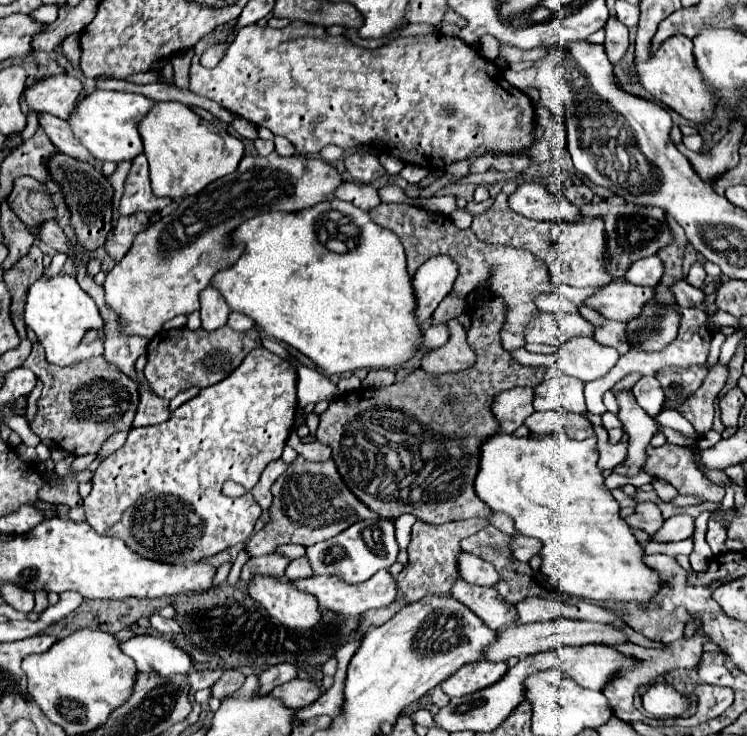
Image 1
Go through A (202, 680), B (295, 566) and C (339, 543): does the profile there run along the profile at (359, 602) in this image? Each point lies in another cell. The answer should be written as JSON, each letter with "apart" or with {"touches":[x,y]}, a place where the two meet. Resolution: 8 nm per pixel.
{"A":"apart","B":{"touches":[302,577]},"C":{"touches":[348,582]}}

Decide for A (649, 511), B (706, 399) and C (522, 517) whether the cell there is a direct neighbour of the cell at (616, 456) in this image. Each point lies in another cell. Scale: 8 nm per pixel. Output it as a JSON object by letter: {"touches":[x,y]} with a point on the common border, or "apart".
{"A":"apart","B":"apart","C":{"touches":[597,461]}}

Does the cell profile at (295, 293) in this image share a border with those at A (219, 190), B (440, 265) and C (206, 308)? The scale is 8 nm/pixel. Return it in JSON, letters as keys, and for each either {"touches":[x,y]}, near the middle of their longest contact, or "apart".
{"A":{"touches":[256,216]},"B":{"touches":[415,301]},"C":{"touches":[221,297]}}

